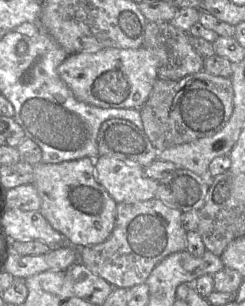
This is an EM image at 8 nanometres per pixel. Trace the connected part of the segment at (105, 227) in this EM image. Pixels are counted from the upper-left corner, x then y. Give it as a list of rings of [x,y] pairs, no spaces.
[[[83,157],[57,164],[33,165],[33,180],[40,198],[40,212],[67,242],[82,248],[104,242],[112,233],[117,204],[107,190],[96,180],[96,158]]]

